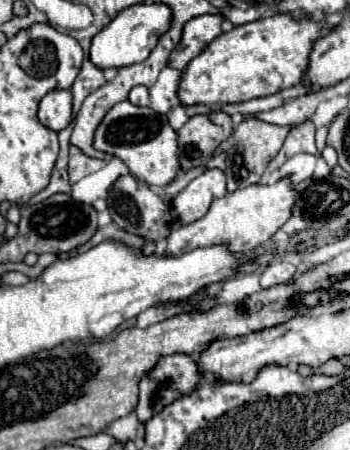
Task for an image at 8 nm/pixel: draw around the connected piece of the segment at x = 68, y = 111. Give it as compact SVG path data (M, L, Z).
M70 90L48 92L40 102L38 120L54 132L64 130L72 120L72 94L70 94Z

